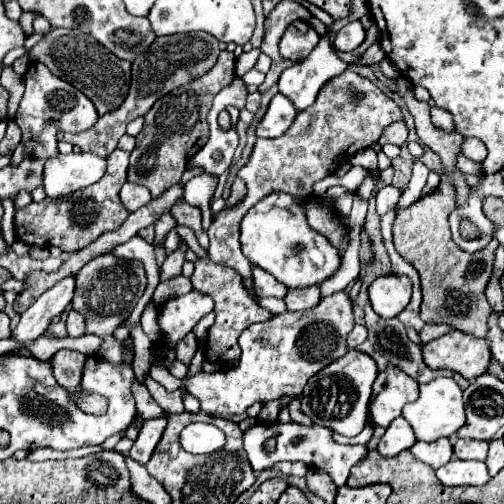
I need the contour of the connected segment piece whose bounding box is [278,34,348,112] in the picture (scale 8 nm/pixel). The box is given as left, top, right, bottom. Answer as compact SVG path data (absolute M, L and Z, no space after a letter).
M324 34L304 62L300 62L292 68L286 68L280 74L278 90L288 100L292 100L292 104L298 112L302 112L308 106L312 106L320 88L330 78L342 74L346 68L348 68L348 64L336 56L336 52L330 46L330 40Z

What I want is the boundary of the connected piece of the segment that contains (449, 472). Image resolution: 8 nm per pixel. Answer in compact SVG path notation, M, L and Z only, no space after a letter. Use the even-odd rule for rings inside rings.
M452 460L446 466L436 470L438 480L444 486L482 486L488 482L488 468L484 462L476 462L476 460Z

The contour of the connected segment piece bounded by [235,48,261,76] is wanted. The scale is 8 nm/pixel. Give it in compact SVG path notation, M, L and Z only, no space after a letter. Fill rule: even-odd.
M254 48L249 52L243 52L236 63L235 74L237 76L242 76L251 70L254 67L260 53L260 48Z

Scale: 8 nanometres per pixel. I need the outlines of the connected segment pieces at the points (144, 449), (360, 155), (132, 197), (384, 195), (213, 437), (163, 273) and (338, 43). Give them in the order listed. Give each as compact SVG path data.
M164 416L156 418L156 420L146 420L144 426L140 428L140 434L138 434L136 442L132 444L128 456L144 466L150 460L150 456L152 456L156 444L158 444L158 440L160 440L160 436L162 436L164 424L166 424Z
M366 148L356 152L356 156L352 156L352 166L364 166L364 168L372 168L376 170L376 152L372 148Z
M126 182L126 184L122 186L120 198L122 198L122 204L124 204L130 212L138 210L140 206L144 206L144 204L148 204L148 202L152 200L148 188L138 186L138 184L130 184L130 182Z
M394 186L380 188L380 190L376 192L376 212L382 216L382 214L386 214L388 210L396 208L400 196L402 196L402 190L398 190L398 188L394 188Z
M196 422L186 426L180 434L180 444L190 454L210 454L225 445L223 432L210 423Z
M180 242L178 250L164 260L164 264L160 266L160 280L162 280L162 282L164 282L164 280L170 280L170 278L174 278L174 276L178 276L178 274L182 274L184 252L186 252L186 244Z
M356 20L356 22L350 22L336 32L332 46L340 52L352 52L364 42L364 38L366 38L366 32L364 32L362 24Z

